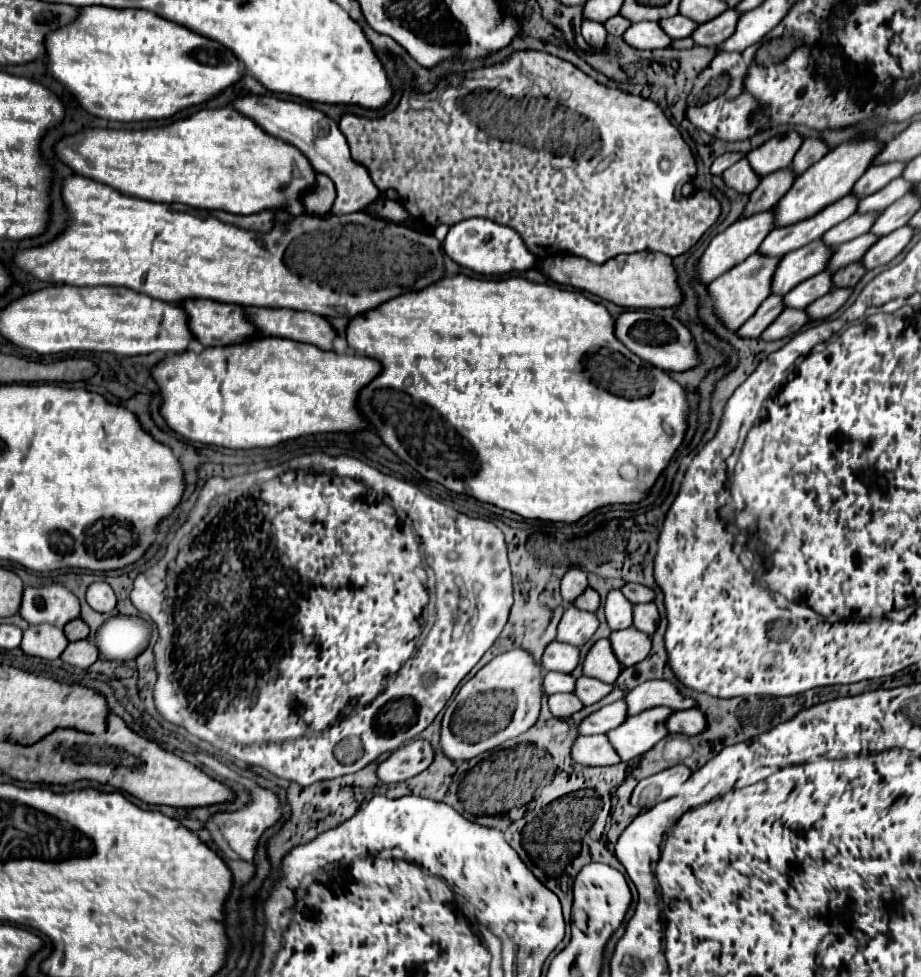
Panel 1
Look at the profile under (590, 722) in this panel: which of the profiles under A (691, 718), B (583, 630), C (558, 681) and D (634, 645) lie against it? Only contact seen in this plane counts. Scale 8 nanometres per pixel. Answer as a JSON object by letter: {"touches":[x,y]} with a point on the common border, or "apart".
{"A":"apart","B":"apart","C":"apart","D":"apart"}

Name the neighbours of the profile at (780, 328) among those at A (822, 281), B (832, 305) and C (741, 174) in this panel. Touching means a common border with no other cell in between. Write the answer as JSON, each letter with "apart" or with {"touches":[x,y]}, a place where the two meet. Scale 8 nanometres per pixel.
{"A":{"touches":[794,308]},"B":{"touches":[807,315]},"C":"apart"}

